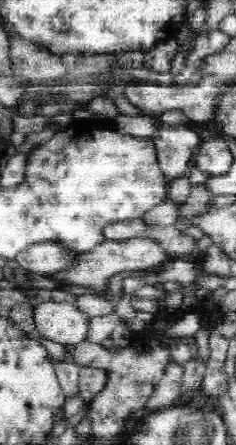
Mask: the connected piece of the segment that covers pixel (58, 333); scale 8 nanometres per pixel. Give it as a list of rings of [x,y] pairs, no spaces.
[[[56,301],[41,302],[33,307],[34,331],[55,343],[62,345],[78,345],[84,342],[88,334],[88,323],[91,319],[86,316],[76,304]]]

